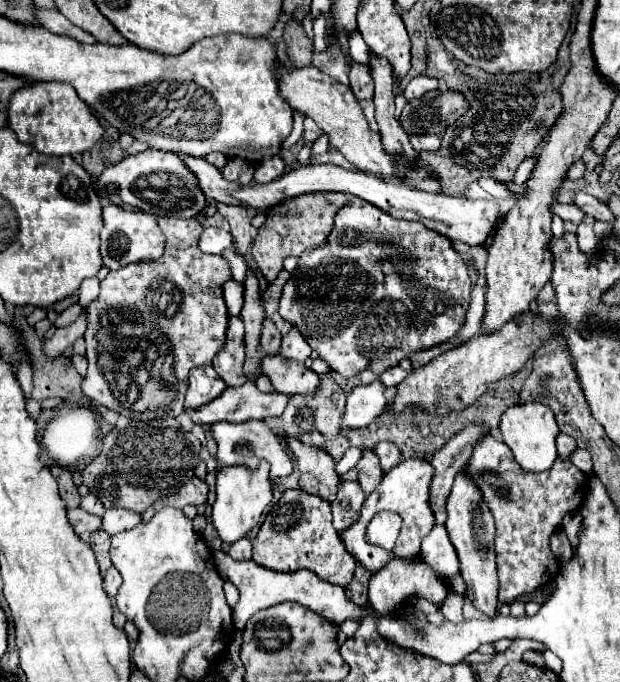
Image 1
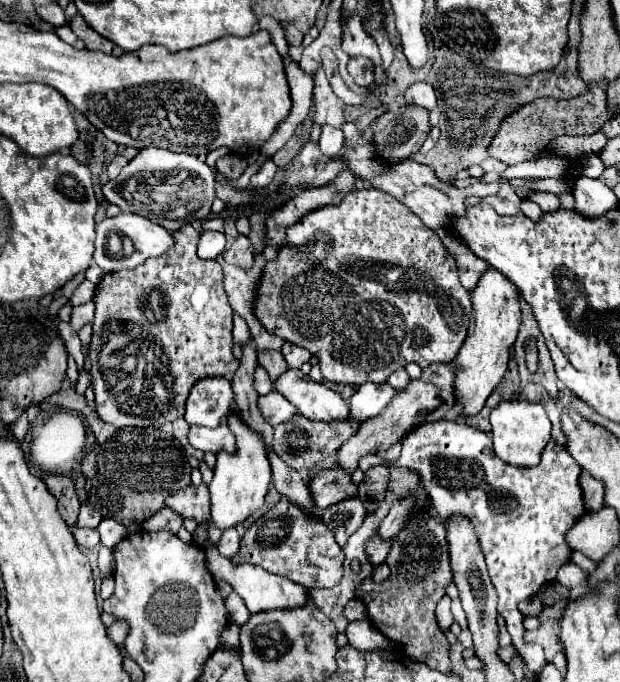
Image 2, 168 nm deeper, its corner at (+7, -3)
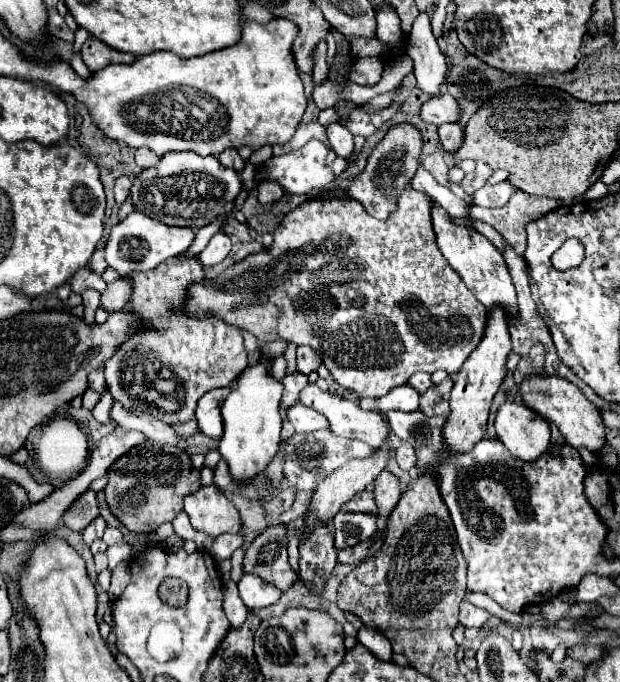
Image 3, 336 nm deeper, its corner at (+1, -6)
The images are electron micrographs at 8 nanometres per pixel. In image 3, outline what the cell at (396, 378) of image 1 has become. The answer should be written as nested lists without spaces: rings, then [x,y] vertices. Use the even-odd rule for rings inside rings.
[[[417,373],[417,375],[413,375],[413,377],[409,379],[409,385],[411,385],[413,389],[417,389],[419,393],[423,393],[423,391],[427,391],[427,389],[433,385],[433,381],[431,381],[431,375],[429,375],[429,373]]]

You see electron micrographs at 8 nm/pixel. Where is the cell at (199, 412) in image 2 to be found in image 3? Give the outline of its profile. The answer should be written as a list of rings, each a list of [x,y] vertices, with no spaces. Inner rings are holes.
[[[229,387],[213,389],[207,395],[201,397],[201,403],[197,403],[197,423],[203,435],[217,439],[223,431],[223,419],[221,419],[221,403],[229,395]]]

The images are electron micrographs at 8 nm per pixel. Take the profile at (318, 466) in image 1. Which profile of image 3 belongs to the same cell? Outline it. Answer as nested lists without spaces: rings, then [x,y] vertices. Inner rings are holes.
[[[369,489],[361,491],[361,495],[353,497],[353,501],[349,501],[349,503],[343,505],[343,511],[349,511],[349,513],[369,513],[369,515],[377,515],[377,505],[375,505],[373,493],[371,493]]]

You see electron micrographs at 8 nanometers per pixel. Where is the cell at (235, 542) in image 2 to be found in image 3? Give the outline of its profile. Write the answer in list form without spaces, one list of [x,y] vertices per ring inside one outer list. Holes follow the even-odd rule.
[[[225,533],[225,535],[221,535],[221,537],[215,537],[209,553],[213,555],[213,559],[223,561],[223,559],[229,559],[231,553],[233,553],[237,547],[241,547],[241,545],[243,545],[243,537],[241,537],[239,533],[237,533],[237,535]]]

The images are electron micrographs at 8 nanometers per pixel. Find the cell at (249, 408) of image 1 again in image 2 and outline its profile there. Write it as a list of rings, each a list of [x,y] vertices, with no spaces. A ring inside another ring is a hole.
[[[269,392],[265,396],[259,396],[259,410],[265,416],[265,420],[271,426],[277,426],[281,422],[287,422],[291,416],[297,414],[297,410],[293,408],[293,404],[281,396],[279,392]]]

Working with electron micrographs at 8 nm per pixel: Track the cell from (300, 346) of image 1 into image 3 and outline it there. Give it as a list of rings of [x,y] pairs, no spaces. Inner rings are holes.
[[[307,345],[297,347],[297,371],[309,375],[311,371],[317,371],[317,367],[321,365],[321,357]]]

